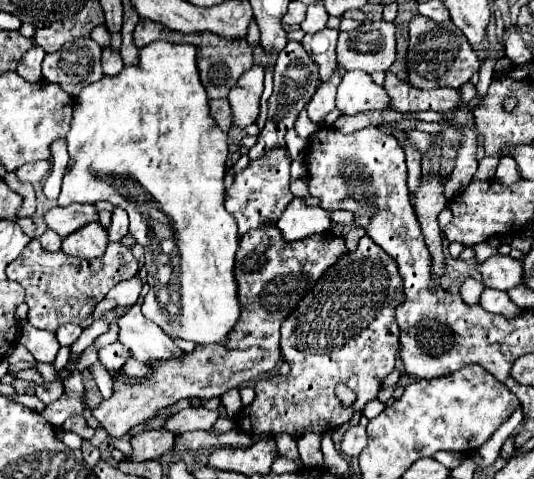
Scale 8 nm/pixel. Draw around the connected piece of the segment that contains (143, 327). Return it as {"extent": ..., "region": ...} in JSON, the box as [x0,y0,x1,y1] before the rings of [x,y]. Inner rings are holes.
{"extent":[119,303,185,365],"region":[[[135,303],[125,315],[119,317],[119,343],[127,345],[133,357],[145,365],[185,355],[171,337],[167,337],[153,321],[143,317],[141,303]]]}

